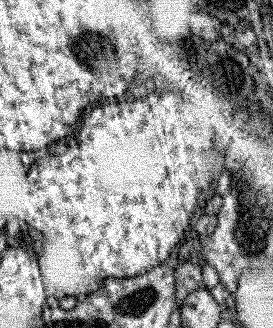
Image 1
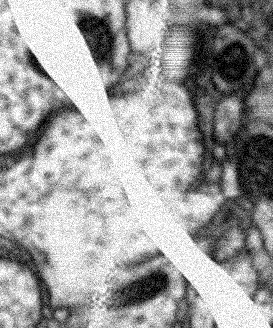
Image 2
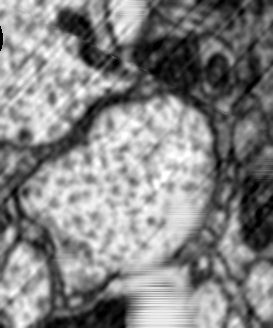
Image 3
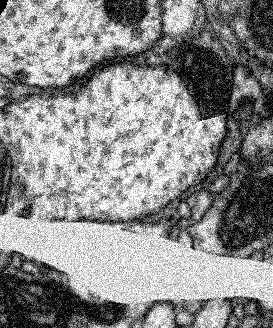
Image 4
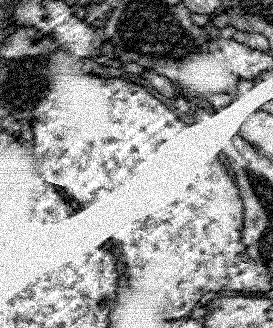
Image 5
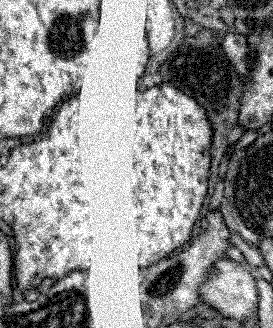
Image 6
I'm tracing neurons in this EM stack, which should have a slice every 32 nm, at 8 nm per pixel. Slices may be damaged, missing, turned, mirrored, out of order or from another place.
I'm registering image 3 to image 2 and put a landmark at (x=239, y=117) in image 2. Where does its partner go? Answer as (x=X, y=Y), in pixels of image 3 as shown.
(x=255, y=142)

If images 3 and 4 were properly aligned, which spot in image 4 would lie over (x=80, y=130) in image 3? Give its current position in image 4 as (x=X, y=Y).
(x=75, y=85)

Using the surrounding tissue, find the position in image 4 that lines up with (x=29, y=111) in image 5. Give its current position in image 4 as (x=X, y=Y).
(x=175, y=66)

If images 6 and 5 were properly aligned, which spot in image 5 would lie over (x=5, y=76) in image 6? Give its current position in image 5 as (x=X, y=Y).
(x=54, y=281)

